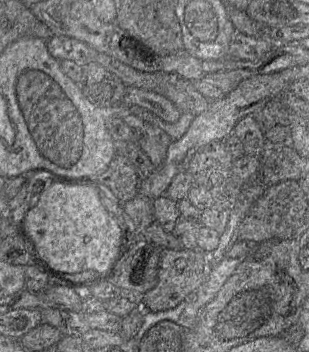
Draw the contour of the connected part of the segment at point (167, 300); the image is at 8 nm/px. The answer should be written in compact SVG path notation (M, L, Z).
M162 249L157 284L142 296L145 311L163 311L176 307L195 292L208 278L210 255L200 249Z

